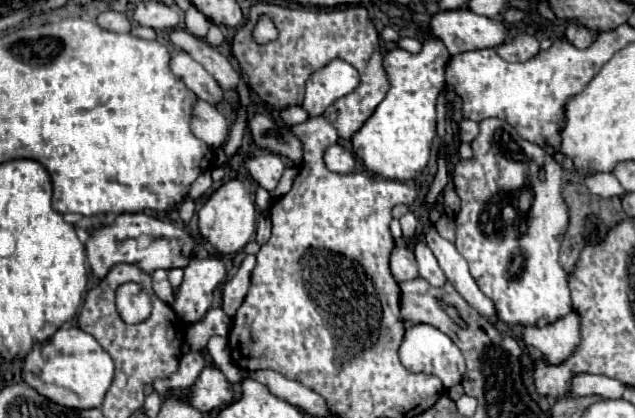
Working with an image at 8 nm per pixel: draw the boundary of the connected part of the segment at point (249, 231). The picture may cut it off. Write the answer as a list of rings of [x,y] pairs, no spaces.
[[[233,179],[233,181],[225,183],[223,187],[219,187],[209,197],[209,201],[199,209],[197,217],[199,217],[199,233],[221,255],[235,255],[235,253],[239,253],[253,239],[253,235],[255,235],[255,225],[257,225],[255,203],[249,197],[249,193],[245,191],[243,183],[237,181],[237,179]]]

